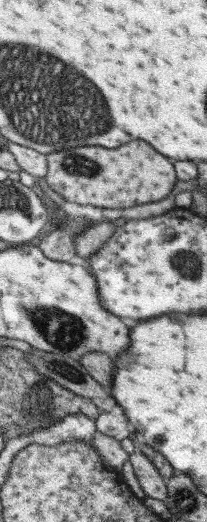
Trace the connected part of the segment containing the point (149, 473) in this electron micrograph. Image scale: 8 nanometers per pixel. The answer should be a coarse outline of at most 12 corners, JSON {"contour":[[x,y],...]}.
{"contour":[[141,452],[129,460],[144,494],[164,501],[167,486],[153,462]]}

